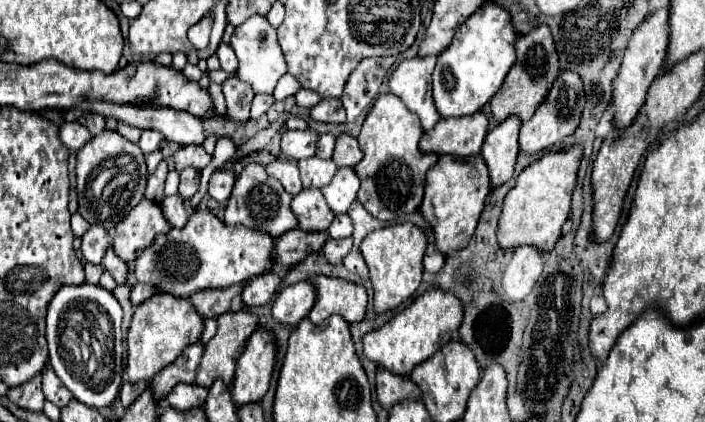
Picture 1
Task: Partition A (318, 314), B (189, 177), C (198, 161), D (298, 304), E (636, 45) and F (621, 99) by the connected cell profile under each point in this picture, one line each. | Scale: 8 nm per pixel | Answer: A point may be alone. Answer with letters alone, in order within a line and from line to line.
A
B
C
D
E F

